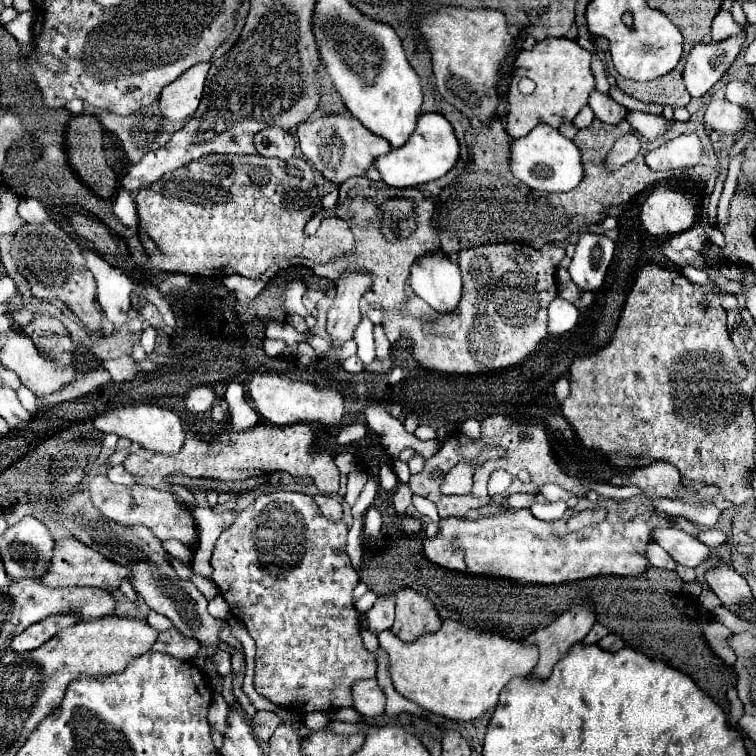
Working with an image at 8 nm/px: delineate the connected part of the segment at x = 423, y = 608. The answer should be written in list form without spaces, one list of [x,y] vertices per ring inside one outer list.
[[[399,589],[395,595],[395,623],[391,631],[405,643],[411,643],[423,633],[439,631],[441,619],[427,597],[413,589]]]

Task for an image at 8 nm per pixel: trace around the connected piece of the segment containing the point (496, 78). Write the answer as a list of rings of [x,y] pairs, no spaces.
[[[443,7],[437,13],[423,15],[419,31],[425,35],[433,55],[433,73],[439,93],[457,107],[465,117],[481,123],[505,119],[507,93],[499,91],[501,67],[513,53],[513,35],[505,23],[505,15],[495,9],[463,9]]]

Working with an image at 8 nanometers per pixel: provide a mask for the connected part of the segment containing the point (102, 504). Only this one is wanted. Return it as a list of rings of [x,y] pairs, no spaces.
[[[97,475],[91,483],[89,483],[89,491],[91,491],[91,501],[93,505],[109,519],[115,523],[123,523],[123,525],[145,525],[151,529],[151,533],[157,539],[179,539],[183,545],[191,547],[197,545],[199,541],[199,527],[191,515],[189,509],[183,509],[175,503],[173,495],[167,491],[157,491],[157,489],[149,489],[143,485],[133,485],[133,487],[125,487],[125,485],[117,485],[111,483],[105,475]]]

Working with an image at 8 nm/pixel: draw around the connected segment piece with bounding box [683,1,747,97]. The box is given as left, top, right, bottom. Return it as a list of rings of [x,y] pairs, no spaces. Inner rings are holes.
[[[739,1],[733,5],[731,15],[735,17],[735,23],[741,27],[739,37],[727,37],[727,41],[697,43],[687,55],[683,79],[691,97],[705,95],[727,73],[727,69],[733,65],[735,57],[745,45],[747,17]]]

